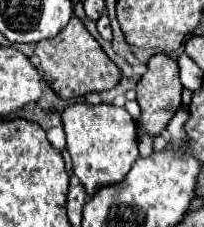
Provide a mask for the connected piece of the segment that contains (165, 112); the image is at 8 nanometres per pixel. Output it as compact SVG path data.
M157 53L147 63L147 73L137 83L137 101L141 105L141 125L149 135L159 135L165 131L171 117L181 107L181 91L183 85L179 81L179 65L165 53Z

